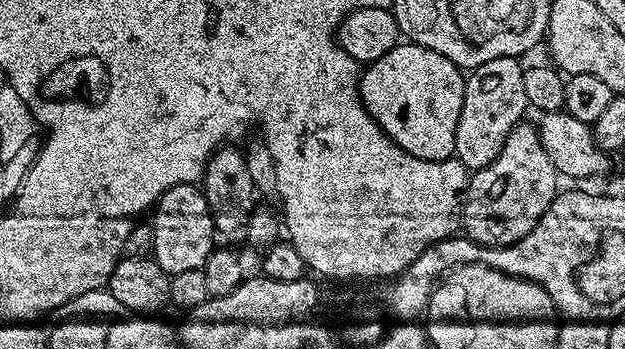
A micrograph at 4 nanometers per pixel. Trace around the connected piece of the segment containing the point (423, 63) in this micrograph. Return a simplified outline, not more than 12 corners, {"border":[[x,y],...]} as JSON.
{"border":[[400,43],[359,96],[406,153],[455,151],[464,70]]}

